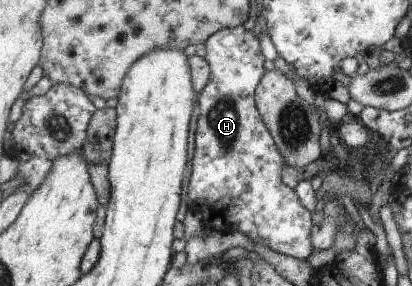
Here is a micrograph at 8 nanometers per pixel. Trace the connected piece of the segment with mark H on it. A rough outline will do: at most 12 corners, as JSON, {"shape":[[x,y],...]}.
{"shape":[[242,26],[210,76],[187,210],[306,261],[312,214],[257,108],[267,74]]}

